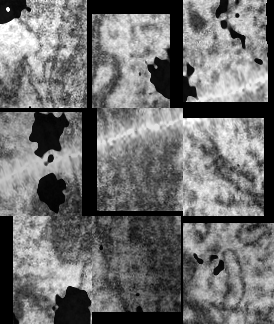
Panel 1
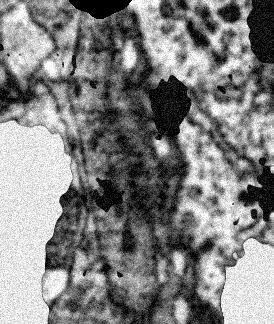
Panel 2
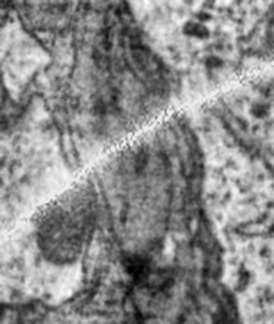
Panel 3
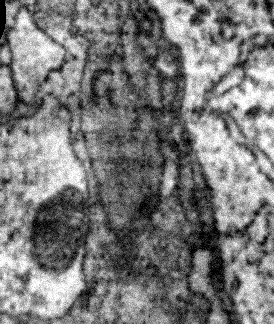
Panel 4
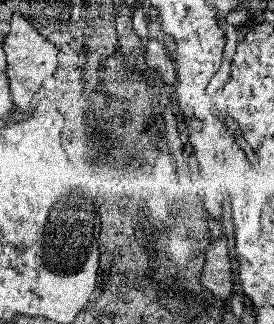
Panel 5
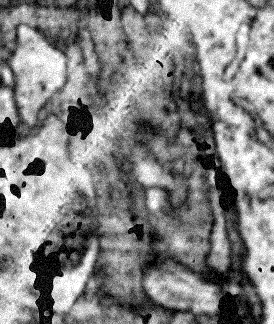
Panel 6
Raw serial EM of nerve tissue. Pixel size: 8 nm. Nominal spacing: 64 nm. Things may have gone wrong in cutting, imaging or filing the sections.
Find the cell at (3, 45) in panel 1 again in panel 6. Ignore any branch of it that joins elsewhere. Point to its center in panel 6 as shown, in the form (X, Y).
(40, 70)

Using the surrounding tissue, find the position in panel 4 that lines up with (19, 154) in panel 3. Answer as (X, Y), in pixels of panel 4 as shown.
(27, 147)

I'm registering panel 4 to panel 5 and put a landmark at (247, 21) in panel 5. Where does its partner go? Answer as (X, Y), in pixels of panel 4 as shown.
(256, 21)

